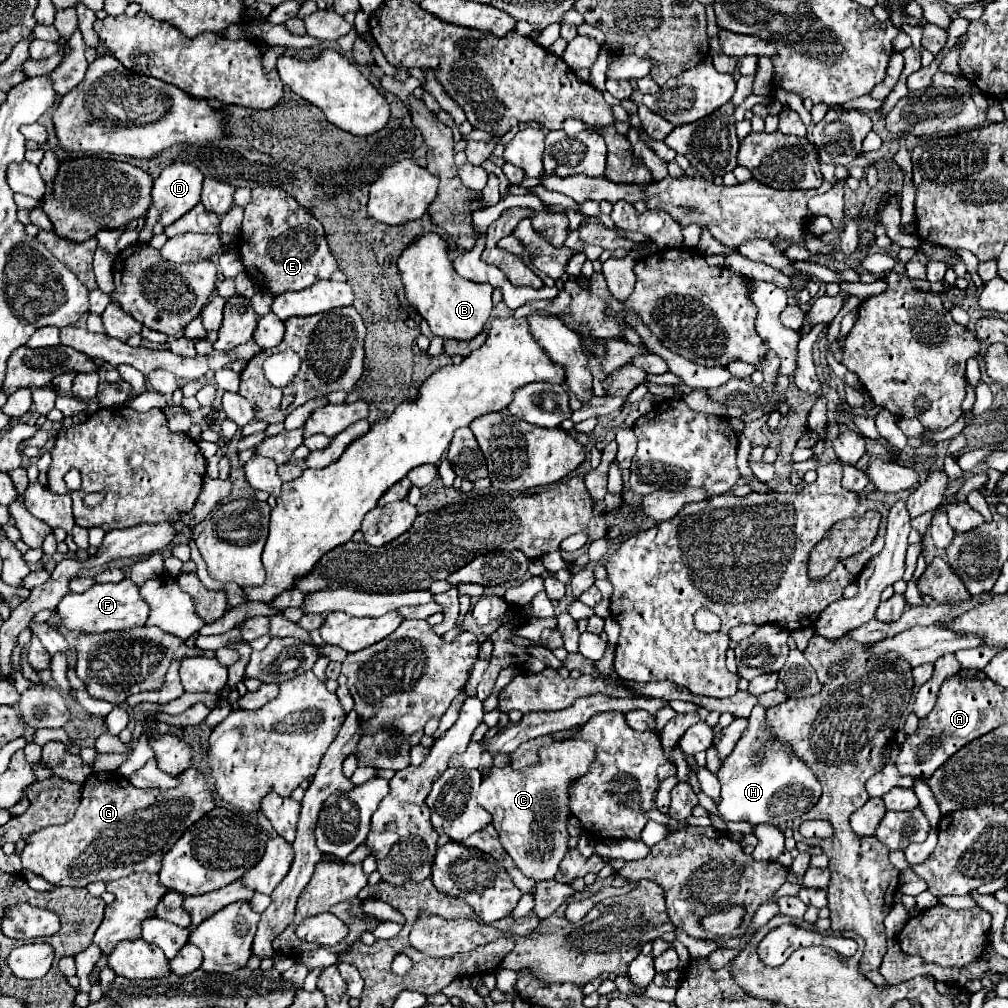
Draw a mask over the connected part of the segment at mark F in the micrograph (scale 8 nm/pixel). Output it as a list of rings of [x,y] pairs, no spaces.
[[[128,577],[120,583],[96,583],[88,591],[68,593],[60,601],[60,621],[68,631],[76,633],[104,633],[140,627],[146,623],[148,611],[150,609],[138,591],[138,585],[134,585]]]

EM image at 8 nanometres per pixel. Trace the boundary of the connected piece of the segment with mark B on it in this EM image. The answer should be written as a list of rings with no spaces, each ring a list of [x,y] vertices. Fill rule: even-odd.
[[[424,233],[420,239],[408,247],[398,259],[398,269],[406,287],[406,297],[418,309],[418,313],[428,321],[434,335],[442,339],[470,341],[482,333],[486,321],[492,313],[492,285],[474,283],[458,277],[448,257],[448,245],[436,233]]]

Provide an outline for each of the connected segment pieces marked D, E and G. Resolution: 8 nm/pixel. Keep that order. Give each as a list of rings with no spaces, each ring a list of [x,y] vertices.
[[[174,163],[166,167],[152,185],[152,205],[148,209],[146,225],[162,223],[164,227],[188,213],[202,191],[202,173],[188,163]]]
[[[256,187],[252,201],[246,205],[240,255],[248,275],[262,291],[286,293],[300,291],[316,281],[330,279],[338,269],[334,255],[328,249],[322,225],[286,191],[278,187]]]
[[[186,769],[182,773],[180,785],[174,789],[150,789],[142,791],[130,785],[130,781],[118,773],[92,773],[82,785],[82,801],[74,815],[64,825],[52,825],[32,833],[26,839],[26,849],[22,851],[22,867],[40,875],[56,887],[86,887],[92,881],[114,881],[126,877],[134,871],[158,873],[164,855],[182,837],[182,833],[196,823],[204,813],[208,813],[216,803],[214,795],[206,783],[200,769]]]

